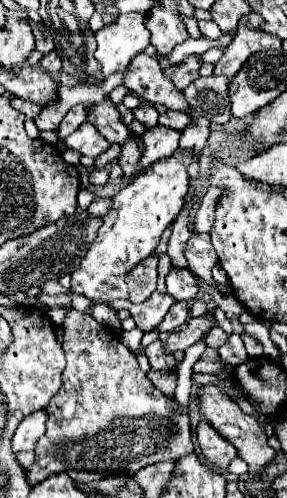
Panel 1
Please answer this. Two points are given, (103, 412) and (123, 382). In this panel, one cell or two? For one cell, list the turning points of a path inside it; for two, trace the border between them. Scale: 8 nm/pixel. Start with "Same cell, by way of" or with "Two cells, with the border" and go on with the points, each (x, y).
Same cell, by way of (123, 403)

